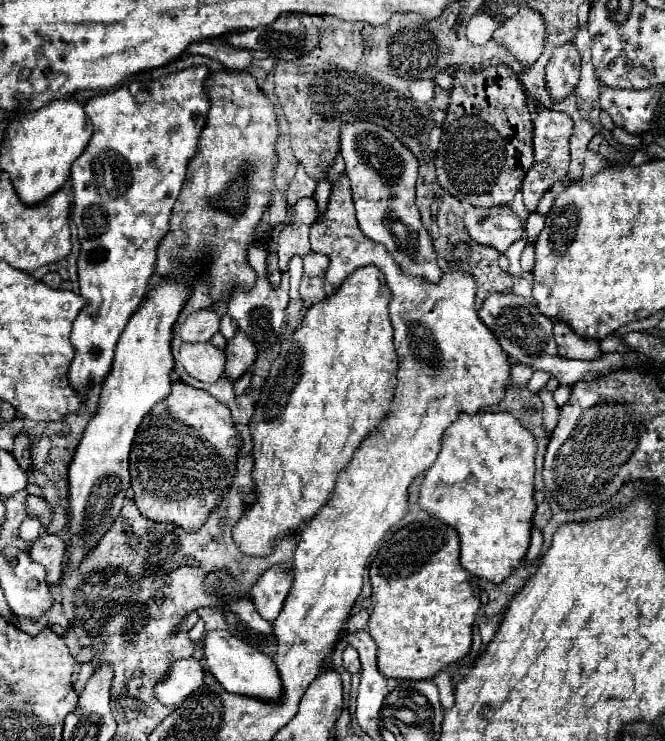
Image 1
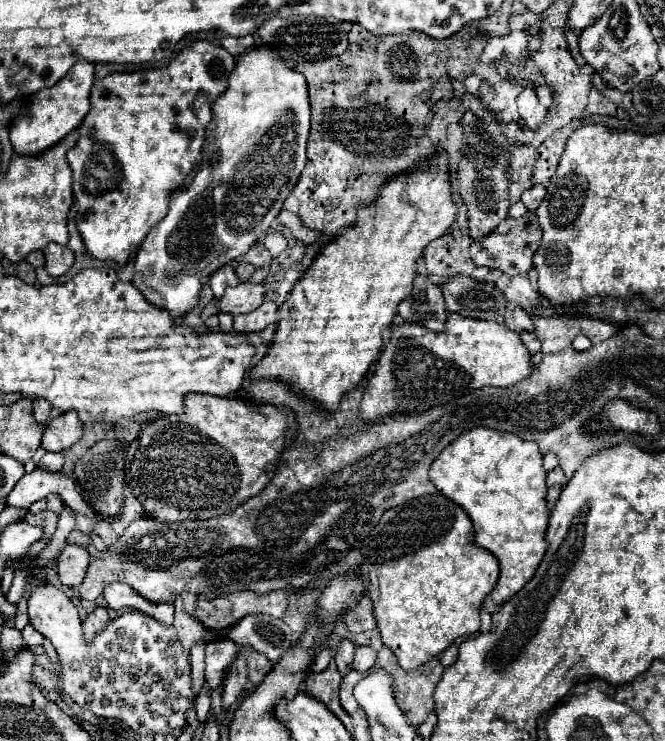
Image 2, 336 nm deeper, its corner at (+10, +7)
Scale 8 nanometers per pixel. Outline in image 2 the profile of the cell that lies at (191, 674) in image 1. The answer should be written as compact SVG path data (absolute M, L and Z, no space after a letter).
M228 638L212 640L206 644L206 684L210 690L216 690L222 686L222 676L226 672L226 664L230 664L230 656L236 652L236 644Z

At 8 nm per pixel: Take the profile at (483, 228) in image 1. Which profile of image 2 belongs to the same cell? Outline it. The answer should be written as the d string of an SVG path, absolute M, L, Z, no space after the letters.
M526 212L522 218L504 218L498 228L494 228L490 234L486 234L482 240L474 240L470 246L470 256L478 266L496 268L508 276L526 274L532 268L532 256L538 248L540 240L540 228L536 222L534 212Z

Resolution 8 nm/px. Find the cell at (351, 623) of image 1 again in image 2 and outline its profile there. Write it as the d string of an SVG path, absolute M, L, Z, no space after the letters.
M342 638L342 640L338 642L334 660L336 660L336 666L338 666L338 672L340 672L340 674L346 674L346 672L352 670L352 668L350 668L350 658L352 658L352 654L354 654L354 648L356 648L356 644L354 644L354 640L350 640L350 638Z

